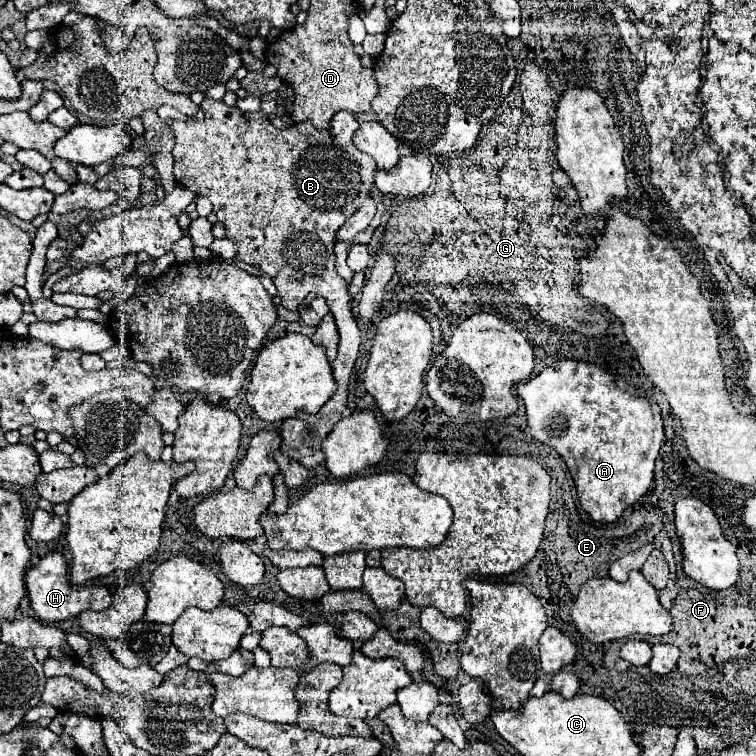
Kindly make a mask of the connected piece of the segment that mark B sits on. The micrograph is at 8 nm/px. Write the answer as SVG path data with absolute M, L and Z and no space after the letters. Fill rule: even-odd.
M205 98L201 102L201 110L205 114L203 120L169 120L171 130L175 132L175 148L173 148L173 174L177 184L189 188L193 194L211 200L213 212L217 214L219 222L227 230L227 238L237 246L237 262L247 262L267 274L279 296L281 304L289 310L297 310L305 294L313 292L327 300L331 314L339 328L339 352L333 366L333 376L337 380L337 392L333 398L317 414L303 414L299 412L293 418L283 420L279 434L281 434L281 452L305 468L315 468L325 462L321 444L333 430L333 426L343 418L343 410L347 408L347 384L353 370L353 364L359 354L361 332L351 314L351 296L347 290L345 280L335 272L335 234L345 224L345 220L371 196L373 192L373 176L377 172L377 164L371 156L359 152L353 146L353 132L359 128L359 122L349 112L337 112L331 118L327 130L313 128L311 122L291 124L283 132L277 130L269 120L265 122L247 122L235 106L227 106L225 102Z

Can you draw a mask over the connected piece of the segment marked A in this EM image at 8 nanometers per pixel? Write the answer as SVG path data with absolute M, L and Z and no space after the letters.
M563 360L545 368L535 378L517 386L517 394L527 410L527 426L531 436L557 450L567 464L577 488L583 510L595 522L615 522L623 510L635 504L653 482L653 466L663 442L661 410L655 402L649 402L643 390L627 384L625 380L605 372L603 368L579 362Z

